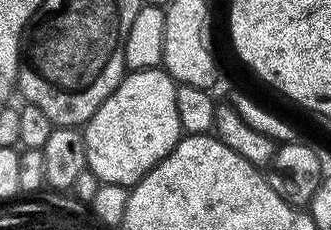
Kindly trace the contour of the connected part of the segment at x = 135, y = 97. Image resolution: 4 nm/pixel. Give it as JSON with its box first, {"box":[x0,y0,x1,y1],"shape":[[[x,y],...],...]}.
{"box":[84,69,183,187],"shape":[[[140,69],[127,72],[121,83],[84,126],[86,167],[99,183],[133,187],[176,147],[183,136],[176,115],[178,85],[166,70]]]}

